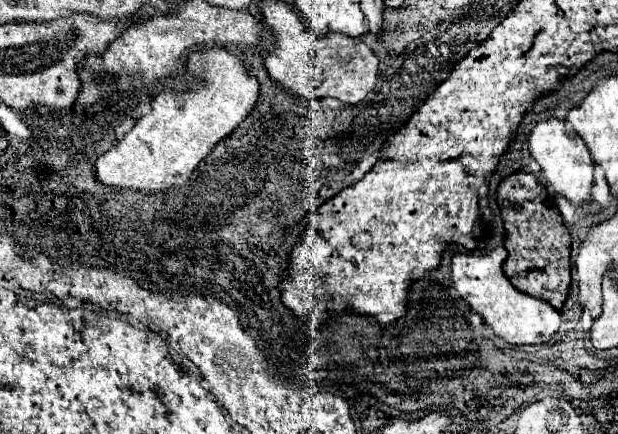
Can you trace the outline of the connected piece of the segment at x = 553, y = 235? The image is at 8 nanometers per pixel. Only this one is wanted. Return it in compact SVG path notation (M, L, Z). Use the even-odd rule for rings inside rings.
M515 171L503 185L499 185L497 203L505 225L505 249L509 253L503 263L505 275L519 291L549 301L555 309L561 309L571 283L571 235L563 225L553 197L533 173Z

